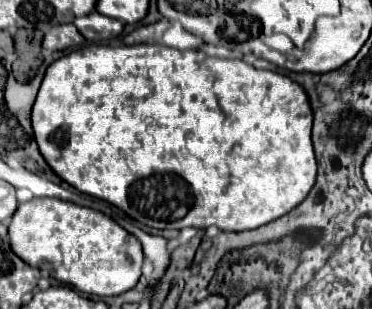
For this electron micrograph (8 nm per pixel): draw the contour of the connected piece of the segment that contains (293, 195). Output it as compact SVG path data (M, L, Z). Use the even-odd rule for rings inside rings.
M162 16L162 18L161 18L161 19L160 19L160 20L158 20L158 21L157 21L157 22L155 22L155 23L152 23L152 24L147 24L147 25L141 25L141 26L140 26L140 24L139 24L139 23L135 23L135 24L129 24L129 25L126 25L126 27L125 27L125 28L124 28L124 29L123 29L123 31L122 31L122 33L121 33L121 35L119 35L119 37L115 37L115 39L111 39L111 40L110 40L110 43L109 43L109 44L108 44L108 43L106 43L106 44L101 44L101 45L100 45L100 44L97 44L97 45L85 45L85 47L81 47L81 49L77 49L77 51L71 51L71 53L69 53L69 55L63 55L63 57L61 57L61 59L57 59L57 61L55 61L55 63L51 63L51 65L49 65L49 69L47 69L47 73L45 73L45 79L43 79L43 83L41 83L41 89L39 89L39 95L37 95L37 101L35 101L35 105L33 105L33 117L31 117L31 121L33 121L33 131L35 131L35 139L37 139L37 143L39 143L39 149L41 149L41 153L43 153L43 157L45 157L45 159L47 159L47 163L49 163L49 165L51 165L51 167L53 167L53 171L55 171L55 173L57 173L57 175L59 175L59 177L61 177L61 179L63 179L63 181L67 181L67 183L69 183L69 185L73 185L73 187L75 187L75 189L79 189L79 191L81 191L81 193L87 193L87 195L93 195L93 197L99 197L99 199L105 199L105 201L109 201L109 203L113 203L113 205L115 205L115 207L119 207L119 209L123 209L123 211L125 211L125 213L127 213L127 215L129 215L129 217L133 217L133 219L135 219L135 221L139 221L139 223L143 223L143 225L147 225L147 227L155 227L155 229L183 229L183 227L203 227L203 229L207 229L207 227L211 227L211 225L217 225L217 227L219 227L219 229L221 229L221 231L247 231L247 229L257 229L257 227L261 227L261 225L265 225L265 223L271 223L271 221L275 221L275 219L279 219L279 217L283 217L283 213L287 213L287 211L291 211L291 209L295 209L295 207L297 207L297 205L299 205L299 203L301 203L301 201L303 201L303 199L305 199L305 197L307 197L307 195L309 195L309 191L311 191L311 187L313 187L313 185L315 185L315 175L317 175L317 163L315 163L315 153L313 153L313 143L311 143L311 125L313 125L313 111L311 111L311 105L309 105L309 97L307 97L307 93L305 93L305 91L303 91L303 89L301 89L301 87L299 87L299 85L297 85L297 83L293 83L293 81L291 81L291 79L289 79L289 77L285 77L285 75L281 75L281 73L275 73L275 71L274 71L274 70L273 70L273 69L272 69L272 65L271 65L271 63L269 63L269 62L268 62L268 61L266 61L266 60L264 60L264 59L257 59L257 58L256 58L256 55L255 55L255 53L241 53L241 51L239 51L239 49L227 49L227 47L221 47L221 45L211 45L211 44L206 44L206 43L205 43L205 42L204 42L204 41L203 41L203 44L202 44L202 45L201 45L201 46L200 46L200 47L199 47L199 48L198 48L198 49L195 49L195 50L184 50L184 51L183 51L183 50L179 50L179 49L177 49L177 48L173 48L173 47L169 47L169 46L166 46L166 45L164 45L164 43L163 43L163 41L162 41L162 37L163 37L163 34L164 34L164 33L165 33L165 31L166 31L166 30L167 30L167 29L169 29L169 28L171 28L171 26L173 26L173 25L174 25L174 24L175 24L175 23L177 23L177 24L180 24L180 25L181 25L181 23L179 23L179 22L177 22L177 21L169 21L169 20L168 20L168 19L166 19L166 18L164 18L164 17L163 17L163 16ZM139 27L140 27L140 34L141 34L141 37L144 37L144 36L147 36L147 38L146 38L146 39L145 39L145 41L144 41L144 42L141 42L141 43L138 43L138 44L133 44L133 45L131 45L131 47L127 47L127 45L125 45L125 44L124 44L124 43L123 43L123 42L122 42L122 38L123 38L123 37L124 37L124 36L125 36L125 35L127 35L127 34L130 34L130 33L131 33L131 32L133 32L133 31L134 31L134 30L136 30L136 29L137 29L137 28L139 28Z

